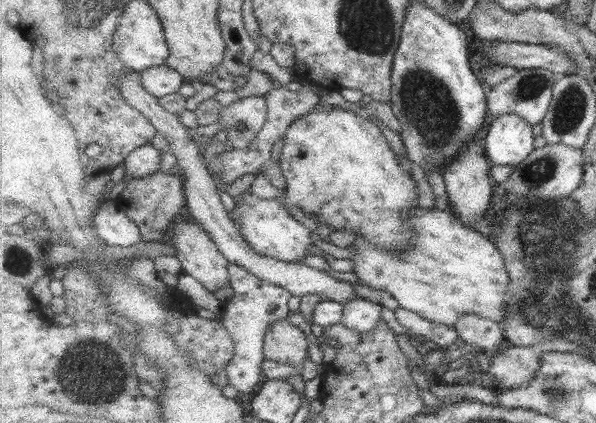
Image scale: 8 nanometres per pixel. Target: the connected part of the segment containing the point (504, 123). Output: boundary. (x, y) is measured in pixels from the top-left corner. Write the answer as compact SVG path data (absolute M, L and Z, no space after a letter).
M507 114L507 116L499 116L499 118L494 119L482 142L486 150L486 156L493 165L517 166L536 149L533 148L533 142L535 142L533 126L521 116L515 114Z

